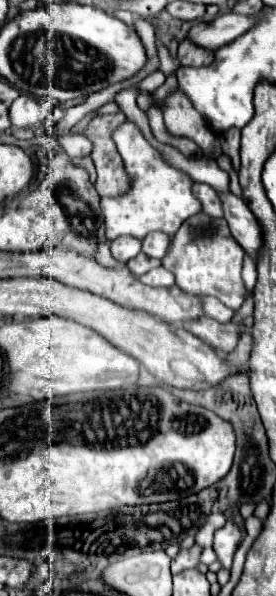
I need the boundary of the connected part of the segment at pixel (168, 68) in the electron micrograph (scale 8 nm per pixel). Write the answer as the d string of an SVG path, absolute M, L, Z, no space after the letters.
M157 42L157 48L159 48L159 58L161 58L161 72L165 76L175 74L177 72L177 62L173 58L169 58L169 52L167 52L167 48L161 42Z

